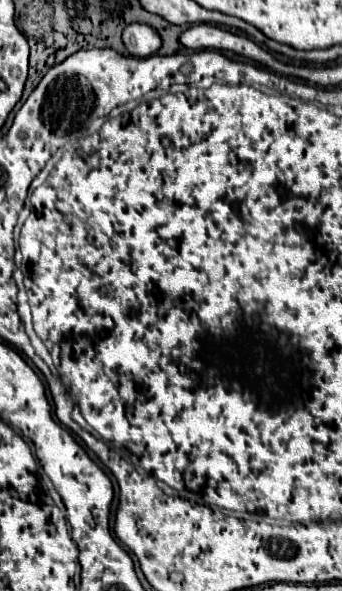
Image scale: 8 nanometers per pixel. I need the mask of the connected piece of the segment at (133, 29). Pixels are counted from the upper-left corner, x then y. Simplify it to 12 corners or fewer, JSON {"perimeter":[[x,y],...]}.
{"perimeter":[[133,23],[123,45],[133,57],[149,57],[161,47],[157,31]]}

